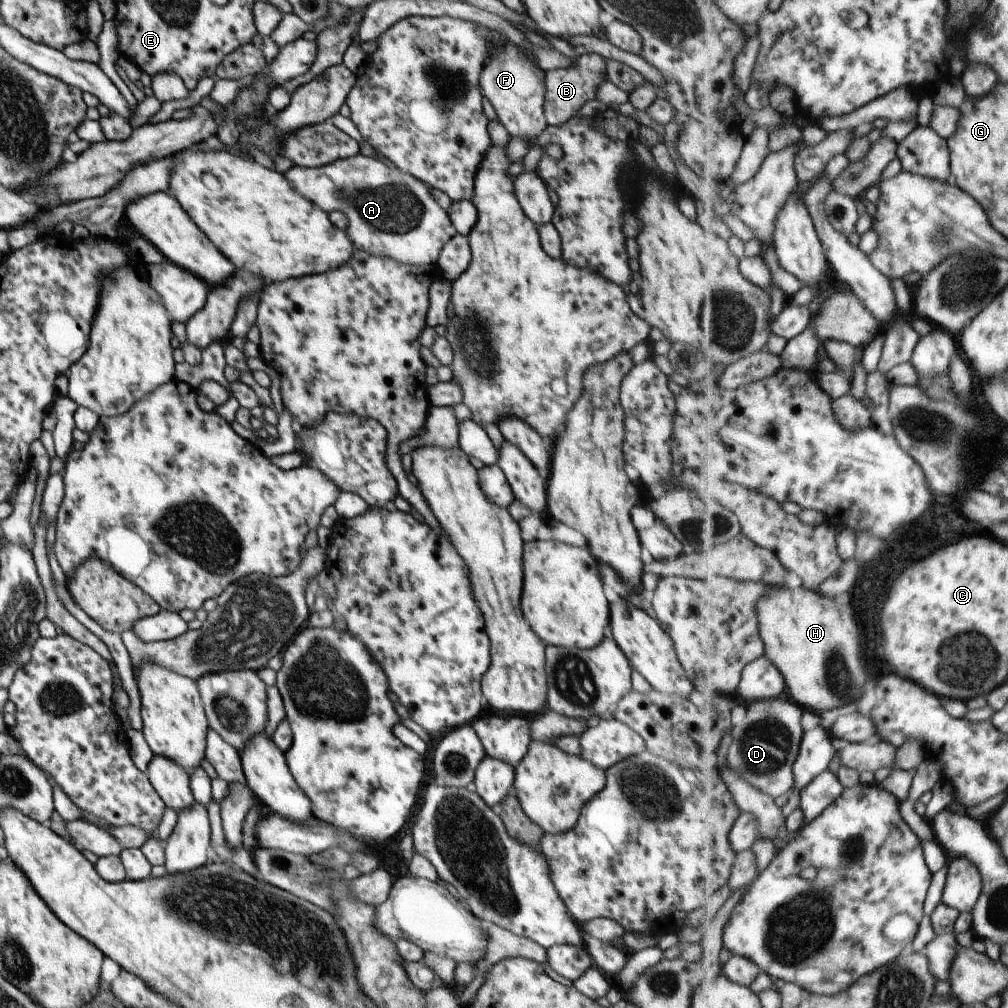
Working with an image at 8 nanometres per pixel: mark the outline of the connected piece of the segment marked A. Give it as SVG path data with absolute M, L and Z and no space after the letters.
M361 154L323 167L292 165L285 173L292 188L326 212L340 211L348 219L346 234L358 250L412 265L432 265L440 249L457 230L424 182L410 173Z

